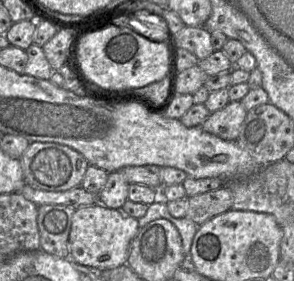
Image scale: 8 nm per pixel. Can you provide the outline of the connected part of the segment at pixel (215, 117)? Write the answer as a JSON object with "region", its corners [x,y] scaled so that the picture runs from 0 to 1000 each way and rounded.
{"region":[[[782,359],[752,391],[714,402],[684,452],[755,498],[803,502],[840,399],[816,359]]]}

